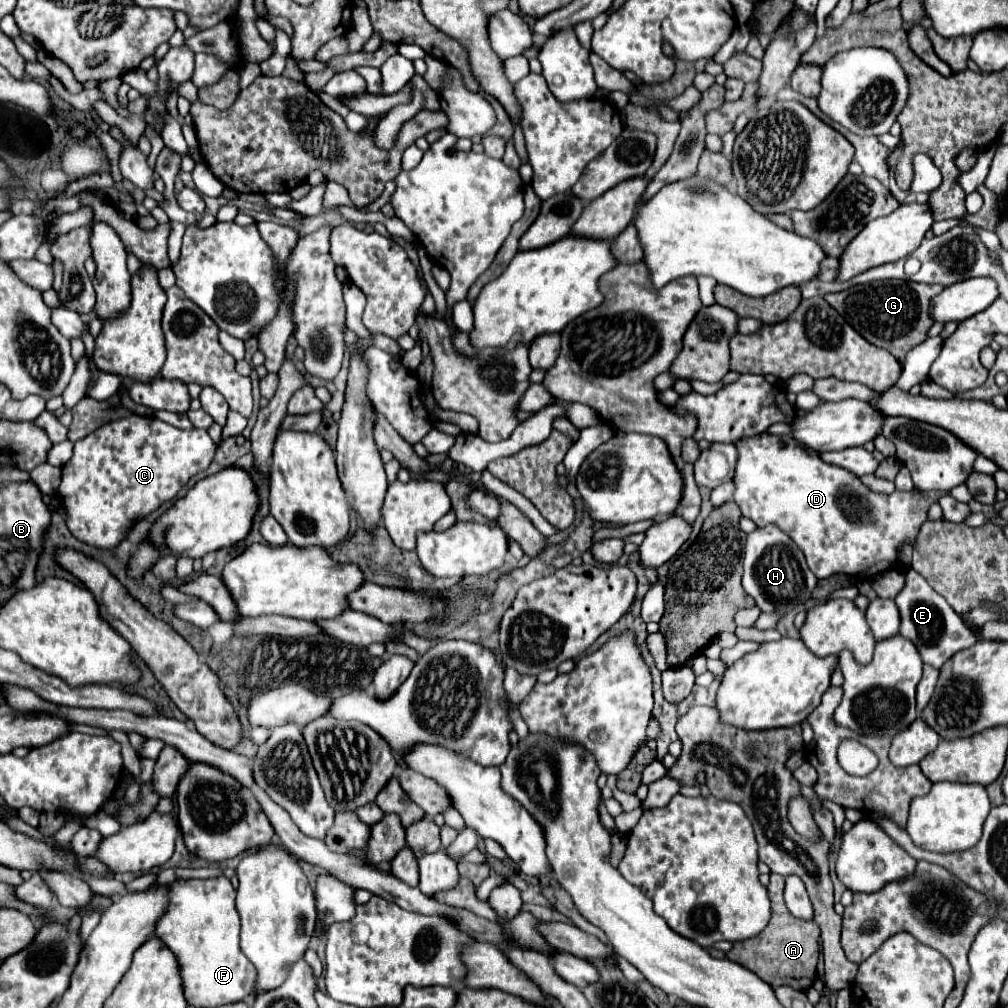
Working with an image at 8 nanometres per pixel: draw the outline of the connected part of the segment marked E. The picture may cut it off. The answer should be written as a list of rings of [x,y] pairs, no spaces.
[[[913,568],[907,570],[907,584],[897,594],[895,604],[897,604],[899,612],[901,612],[901,636],[911,640],[917,646],[923,662],[937,668],[937,670],[953,654],[957,654],[957,652],[961,652],[961,650],[965,650],[965,648],[969,648],[969,646],[973,646],[977,642],[977,636],[965,626],[963,618]]]

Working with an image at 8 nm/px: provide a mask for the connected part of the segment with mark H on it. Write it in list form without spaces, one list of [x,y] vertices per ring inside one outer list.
[[[775,524],[755,528],[747,536],[743,556],[743,588],[755,600],[763,612],[791,612],[811,600],[811,592],[817,584],[815,574],[809,570],[799,546],[787,538]]]

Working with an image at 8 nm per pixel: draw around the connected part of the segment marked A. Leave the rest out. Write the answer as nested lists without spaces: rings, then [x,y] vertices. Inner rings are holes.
[[[771,874],[771,884],[767,890],[769,890],[773,914],[767,928],[755,938],[733,942],[733,948],[727,952],[727,958],[755,972],[761,980],[765,980],[773,988],[779,984],[789,984],[795,990],[807,990],[817,976],[821,930],[819,926],[815,926],[815,922],[805,922],[791,916],[783,900],[783,888],[785,888],[785,878],[779,874]]]

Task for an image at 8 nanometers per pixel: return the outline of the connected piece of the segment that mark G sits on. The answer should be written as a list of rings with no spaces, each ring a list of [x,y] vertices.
[[[881,280],[863,286],[853,286],[837,294],[825,294],[823,298],[871,344],[889,350],[901,364],[905,354],[927,338],[927,330],[933,326],[929,316],[929,302],[943,290],[939,284],[917,284],[907,280]]]

